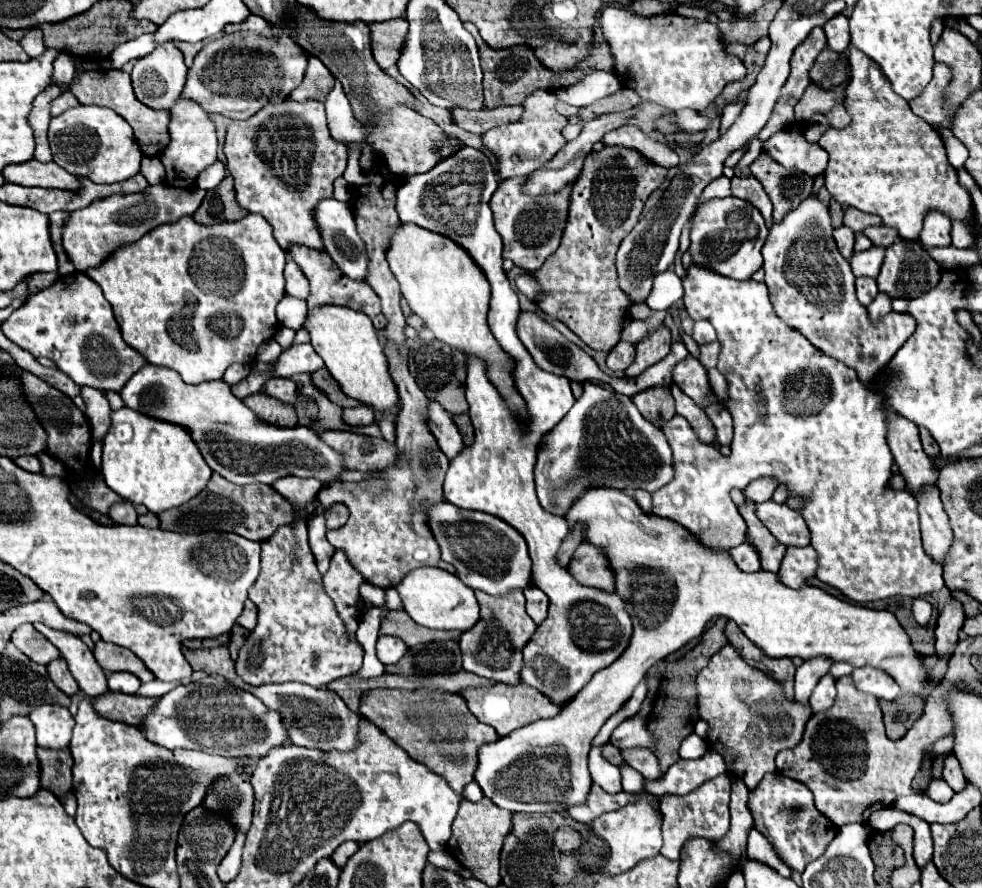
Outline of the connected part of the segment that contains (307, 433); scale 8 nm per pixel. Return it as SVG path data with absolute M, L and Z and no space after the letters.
M146 364L124 384L120 396L124 404L136 412L186 426L208 466L234 484L272 484L282 476L314 476L322 482L332 482L338 480L338 474L344 470L342 456L326 446L314 430L304 426L276 428L266 424L246 408L222 380L190 386L170 368Z

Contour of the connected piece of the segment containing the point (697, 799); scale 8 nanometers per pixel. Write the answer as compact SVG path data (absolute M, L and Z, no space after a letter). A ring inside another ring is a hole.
M716 776L708 782L704 782L700 788L692 790L686 796L664 796L660 802L662 810L662 836L664 836L664 846L662 854L670 860L680 858L680 850L690 840L692 836L700 836L706 840L720 840L726 830L730 828L730 812L726 804L726 796L730 796L732 780L730 776Z

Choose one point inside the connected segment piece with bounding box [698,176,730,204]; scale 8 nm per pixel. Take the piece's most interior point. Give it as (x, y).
(720, 187)

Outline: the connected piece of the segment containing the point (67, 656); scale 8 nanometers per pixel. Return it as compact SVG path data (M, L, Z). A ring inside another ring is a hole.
M36 622L34 628L38 632L42 632L60 650L62 658L68 662L68 668L70 668L72 676L76 678L80 690L86 696L96 698L96 696L108 692L106 672L96 662L92 650L78 636L68 634L68 632L60 632L60 630L54 630L54 628L48 628L48 626L40 624L40 622Z

